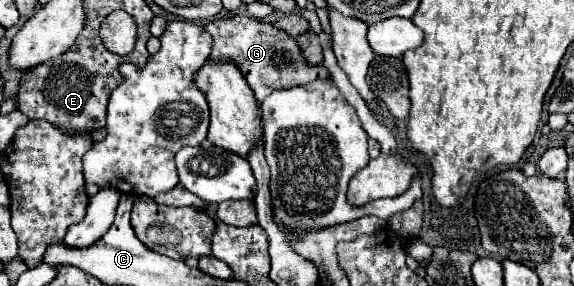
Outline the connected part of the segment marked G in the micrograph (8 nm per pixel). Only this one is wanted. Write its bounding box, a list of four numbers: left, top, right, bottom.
[206,17,330,103]

